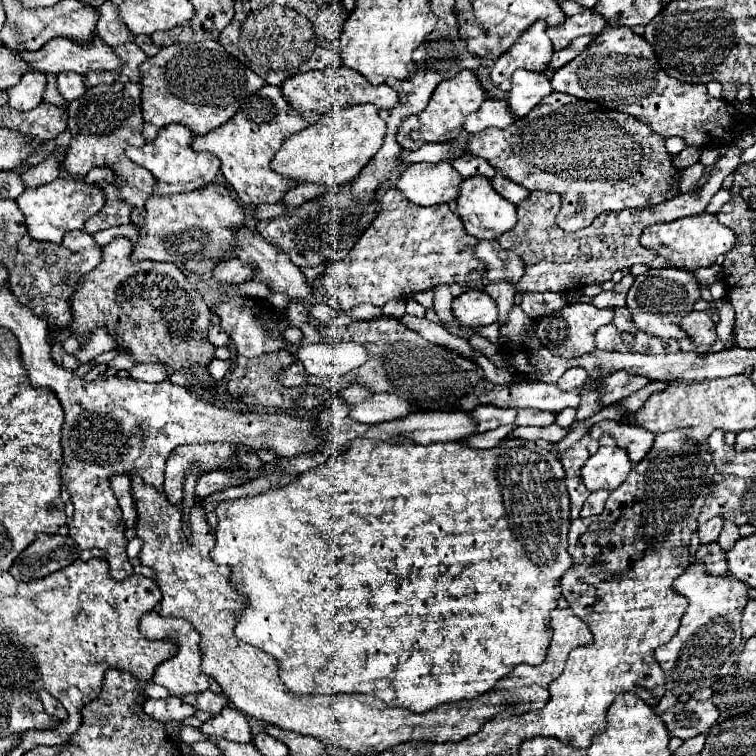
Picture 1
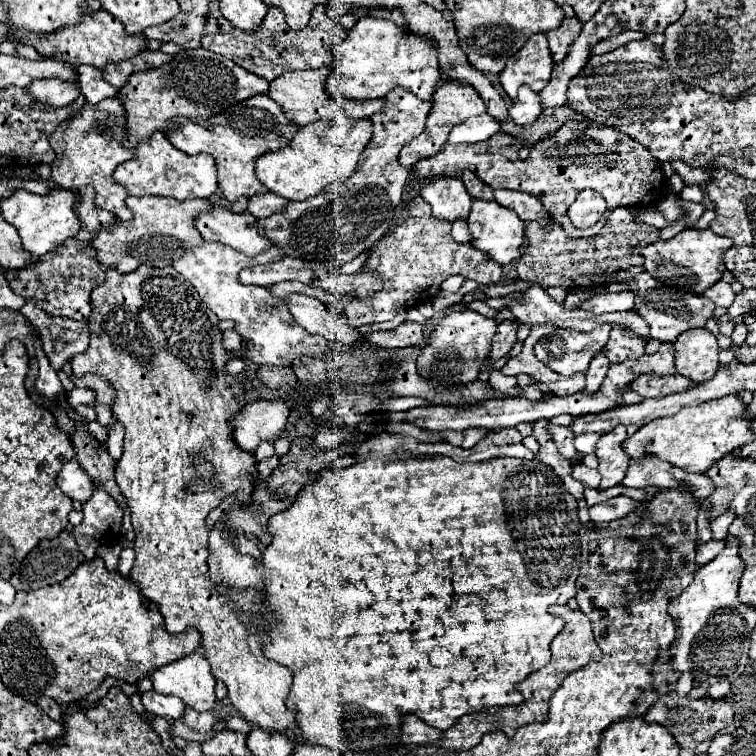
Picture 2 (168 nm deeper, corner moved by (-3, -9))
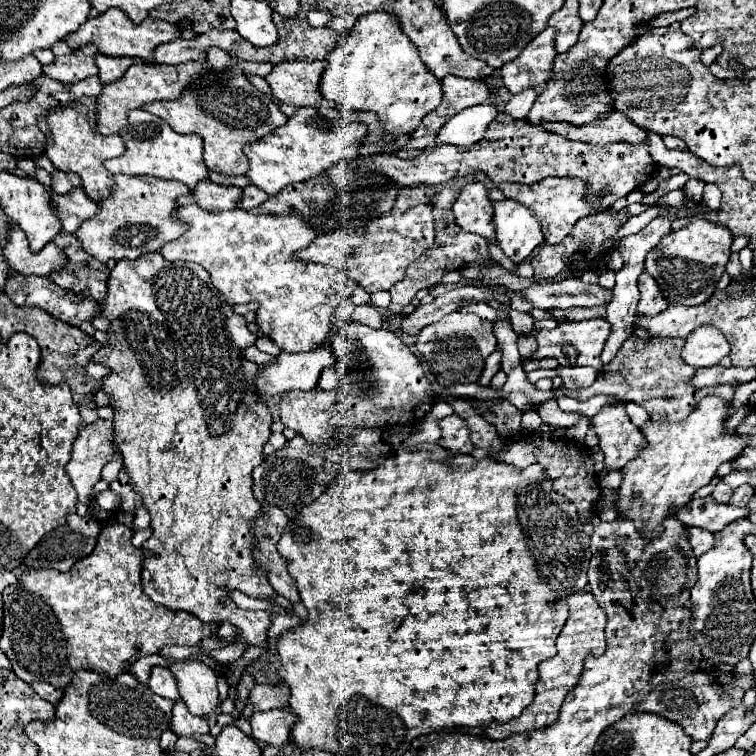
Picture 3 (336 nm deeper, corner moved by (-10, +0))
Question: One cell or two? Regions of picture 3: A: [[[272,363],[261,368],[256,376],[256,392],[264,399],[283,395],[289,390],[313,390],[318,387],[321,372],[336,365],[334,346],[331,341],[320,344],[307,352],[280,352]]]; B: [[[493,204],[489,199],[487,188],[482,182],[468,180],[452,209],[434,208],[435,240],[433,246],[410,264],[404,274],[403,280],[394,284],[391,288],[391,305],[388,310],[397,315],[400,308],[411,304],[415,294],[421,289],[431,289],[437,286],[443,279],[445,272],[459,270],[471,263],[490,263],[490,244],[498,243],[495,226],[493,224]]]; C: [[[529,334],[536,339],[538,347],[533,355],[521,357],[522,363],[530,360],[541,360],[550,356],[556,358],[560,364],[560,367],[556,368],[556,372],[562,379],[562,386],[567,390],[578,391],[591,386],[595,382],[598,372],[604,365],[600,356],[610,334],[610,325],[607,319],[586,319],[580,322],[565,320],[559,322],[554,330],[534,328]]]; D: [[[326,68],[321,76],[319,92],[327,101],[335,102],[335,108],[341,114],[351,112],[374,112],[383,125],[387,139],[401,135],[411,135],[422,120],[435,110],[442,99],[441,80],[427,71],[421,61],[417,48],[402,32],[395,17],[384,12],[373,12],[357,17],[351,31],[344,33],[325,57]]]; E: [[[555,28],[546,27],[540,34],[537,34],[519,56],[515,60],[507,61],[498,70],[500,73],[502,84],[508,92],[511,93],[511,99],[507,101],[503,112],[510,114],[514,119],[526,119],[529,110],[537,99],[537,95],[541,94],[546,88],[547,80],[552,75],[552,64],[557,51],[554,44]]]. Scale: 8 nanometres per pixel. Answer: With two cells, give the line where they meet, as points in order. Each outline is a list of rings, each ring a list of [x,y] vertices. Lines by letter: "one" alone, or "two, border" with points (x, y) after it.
A: one
B: two, border (452, 209), (455, 222), (463, 230), (477, 233), (489, 245)
C: two, border (560, 366), (590, 366), (598, 371)
D: one
E: two, border (511, 94), (526, 87), (530, 87), (537, 94)

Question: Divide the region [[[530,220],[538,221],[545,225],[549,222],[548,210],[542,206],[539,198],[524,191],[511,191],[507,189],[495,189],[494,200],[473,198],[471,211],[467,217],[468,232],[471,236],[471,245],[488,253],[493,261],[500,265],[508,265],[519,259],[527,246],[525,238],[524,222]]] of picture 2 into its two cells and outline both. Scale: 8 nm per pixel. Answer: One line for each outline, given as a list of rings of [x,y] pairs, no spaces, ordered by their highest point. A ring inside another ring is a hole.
[[[495,189],[494,200],[505,208],[511,209],[523,222],[535,220],[539,224],[545,225],[550,220],[548,210],[542,206],[539,198],[530,195],[530,193]]]
[[[473,198],[471,211],[467,217],[467,226],[471,236],[471,245],[488,253],[493,261],[499,262],[502,266],[519,259],[527,246],[524,222],[511,209],[498,204],[496,200],[485,201]]]

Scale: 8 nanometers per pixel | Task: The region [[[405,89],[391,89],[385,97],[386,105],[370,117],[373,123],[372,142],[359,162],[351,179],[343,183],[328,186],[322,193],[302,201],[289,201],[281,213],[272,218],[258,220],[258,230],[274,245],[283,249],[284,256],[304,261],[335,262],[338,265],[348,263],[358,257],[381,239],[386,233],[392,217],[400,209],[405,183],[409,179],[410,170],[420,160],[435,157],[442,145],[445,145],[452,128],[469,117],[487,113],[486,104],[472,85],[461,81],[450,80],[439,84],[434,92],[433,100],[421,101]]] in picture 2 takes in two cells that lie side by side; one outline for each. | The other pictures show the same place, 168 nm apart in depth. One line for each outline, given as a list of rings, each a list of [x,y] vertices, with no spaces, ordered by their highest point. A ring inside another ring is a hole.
[[[456,80],[440,83],[436,92],[434,92],[432,110],[430,110],[430,114],[426,118],[424,130],[400,150],[400,163],[408,170],[413,170],[413,167],[419,164],[420,160],[435,157],[436,153],[439,153],[441,146],[446,144],[448,134],[450,134],[454,126],[462,123],[462,121],[467,121],[469,117],[480,116],[483,113],[487,113],[486,104],[484,104],[484,101],[482,101],[472,85]]]
[[[399,86],[391,89],[385,97],[386,105],[370,117],[373,123],[372,142],[365,150],[359,168],[356,168],[351,179],[330,185],[319,195],[309,197],[307,200],[289,201],[283,212],[275,214],[272,218],[258,220],[261,236],[265,236],[274,245],[282,248],[284,256],[304,261],[335,262],[341,265],[352,261],[362,251],[374,246],[387,232],[388,224],[392,221],[396,210],[401,207],[405,183],[411,172],[400,163],[400,150],[424,130],[426,118],[433,106],[433,100],[421,101],[414,94],[404,90]]]

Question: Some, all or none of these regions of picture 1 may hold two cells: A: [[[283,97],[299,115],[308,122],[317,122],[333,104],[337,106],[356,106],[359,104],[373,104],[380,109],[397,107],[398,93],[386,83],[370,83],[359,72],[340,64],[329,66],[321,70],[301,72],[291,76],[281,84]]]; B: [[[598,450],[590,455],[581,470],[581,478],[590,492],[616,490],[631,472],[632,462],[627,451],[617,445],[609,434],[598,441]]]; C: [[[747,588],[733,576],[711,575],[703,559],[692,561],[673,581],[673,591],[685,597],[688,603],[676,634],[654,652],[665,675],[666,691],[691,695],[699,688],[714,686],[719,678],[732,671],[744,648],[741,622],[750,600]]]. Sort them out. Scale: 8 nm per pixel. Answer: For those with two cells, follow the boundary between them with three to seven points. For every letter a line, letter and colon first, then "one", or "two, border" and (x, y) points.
A: one
B: one
C: one

